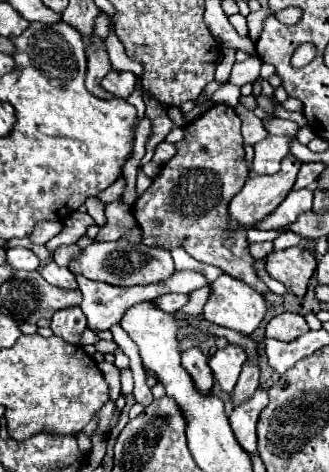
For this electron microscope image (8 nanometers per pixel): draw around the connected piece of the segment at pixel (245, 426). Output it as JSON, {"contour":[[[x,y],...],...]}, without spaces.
{"contour":[[[256,390],[254,396],[250,396],[246,402],[236,406],[230,414],[230,424],[236,434],[236,440],[248,454],[258,454],[256,444],[256,420],[262,408],[268,404],[266,390]]]}

